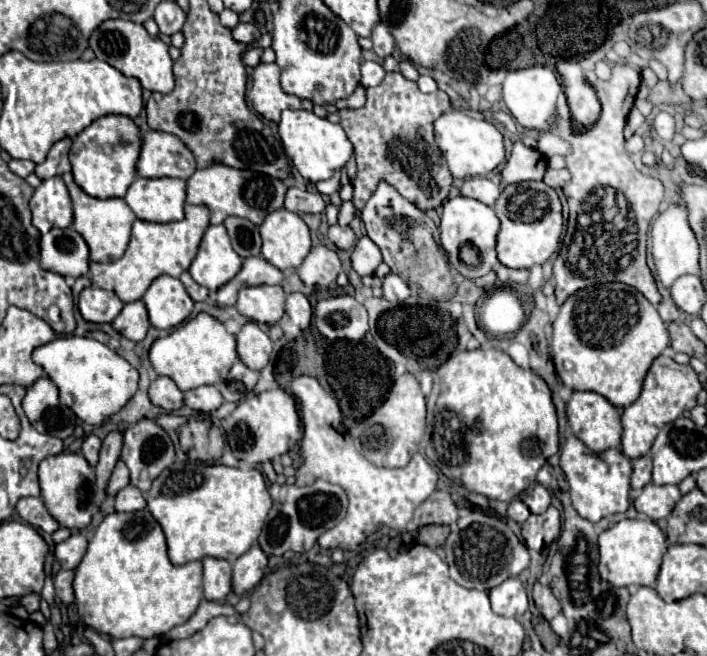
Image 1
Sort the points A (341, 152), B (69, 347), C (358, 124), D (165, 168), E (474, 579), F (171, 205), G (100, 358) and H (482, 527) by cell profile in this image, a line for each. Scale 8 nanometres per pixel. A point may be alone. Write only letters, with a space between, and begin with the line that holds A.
A
B G
C
D
E H
F

